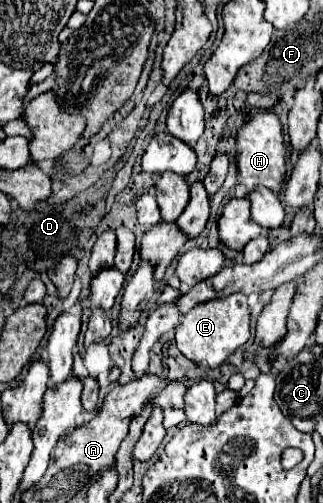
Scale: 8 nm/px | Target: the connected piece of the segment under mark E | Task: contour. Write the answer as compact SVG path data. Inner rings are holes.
M233 293L225 299L213 299L207 303L201 303L197 307L193 307L187 315L183 315L181 325L177 327L177 335L175 335L175 343L179 347L179 351L199 363L205 361L211 369L219 367L235 349L239 349L241 345L247 343L249 339L249 305L247 305L247 295L243 293Z

